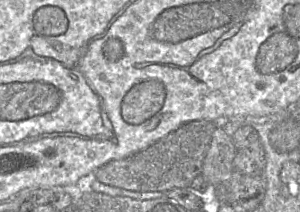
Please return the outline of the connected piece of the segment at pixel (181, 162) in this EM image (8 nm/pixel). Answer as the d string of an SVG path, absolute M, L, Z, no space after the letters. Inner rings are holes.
M212 121L188 122L158 140L148 148L126 158L112 160L102 165L95 170L93 178L103 184L129 191L167 192L174 188L190 188L193 180L201 174L203 162L209 149L213 132L218 124L224 123Z

